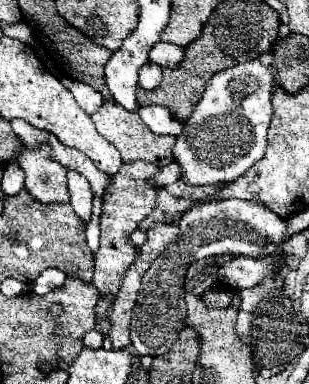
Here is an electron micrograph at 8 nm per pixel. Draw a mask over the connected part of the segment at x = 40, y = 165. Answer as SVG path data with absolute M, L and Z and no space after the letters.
M50 144L38 148L22 146L20 168L26 172L26 190L38 202L68 202L66 168L52 160Z

